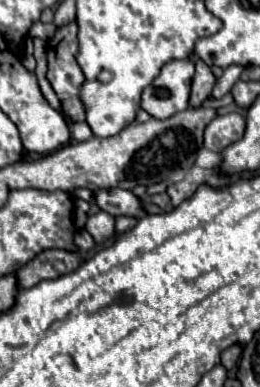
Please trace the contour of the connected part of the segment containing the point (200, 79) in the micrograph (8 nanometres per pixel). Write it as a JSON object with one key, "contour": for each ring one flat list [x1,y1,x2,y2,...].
{"contour":[[195,60,195,78,193,78,193,88,191,88,191,98,189,106,191,108,201,108,203,102,211,96,211,90,215,86,215,76,211,74,209,66,201,60]]}

